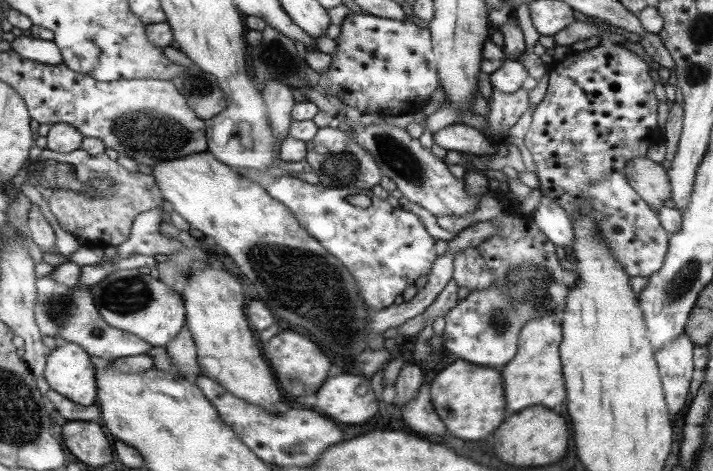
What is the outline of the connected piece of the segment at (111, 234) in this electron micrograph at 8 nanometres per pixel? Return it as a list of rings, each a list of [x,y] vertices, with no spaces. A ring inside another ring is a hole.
[[[46,148],[40,159],[28,163],[27,175],[30,185],[48,202],[58,224],[100,250],[126,242],[138,214],[164,208],[164,195],[153,175],[130,172],[106,153],[91,155],[82,148],[59,153]]]

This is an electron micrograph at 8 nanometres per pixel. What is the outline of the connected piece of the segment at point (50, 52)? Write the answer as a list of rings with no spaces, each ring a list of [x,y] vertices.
[[[20,35],[11,42],[11,50],[17,52],[21,59],[31,62],[45,63],[56,66],[62,63],[61,51],[54,41],[37,39],[32,36]]]

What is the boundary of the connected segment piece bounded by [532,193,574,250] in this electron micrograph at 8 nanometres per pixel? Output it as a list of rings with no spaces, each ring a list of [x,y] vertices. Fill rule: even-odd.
[[[541,193],[540,200],[532,211],[532,217],[550,242],[568,250],[572,247],[574,244],[572,220],[566,210],[558,206],[558,202]]]

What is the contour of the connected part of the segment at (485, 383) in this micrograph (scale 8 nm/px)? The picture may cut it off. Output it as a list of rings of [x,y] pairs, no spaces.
[[[458,359],[442,369],[432,380],[430,396],[433,398],[434,410],[450,426],[450,434],[464,440],[482,440],[492,434],[506,416],[504,400],[505,379],[501,370],[488,366],[476,366],[474,363]]]

